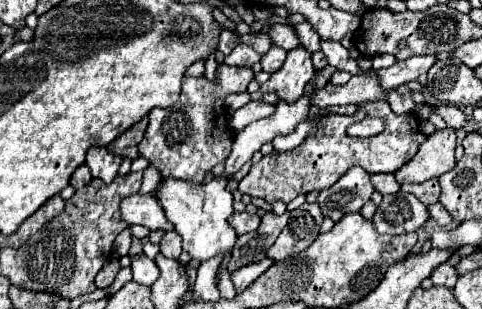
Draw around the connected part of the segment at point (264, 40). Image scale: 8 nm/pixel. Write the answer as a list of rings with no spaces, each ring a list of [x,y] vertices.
[[[260,32],[260,34],[256,34],[256,36],[242,36],[242,42],[254,46],[254,50],[256,50],[260,56],[264,56],[264,54],[270,50],[270,46],[272,46],[272,40],[270,40],[264,32]]]

